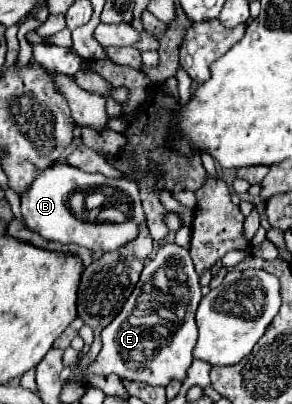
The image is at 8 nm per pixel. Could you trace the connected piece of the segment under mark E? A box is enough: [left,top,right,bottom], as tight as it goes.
[86,244,202,386]

